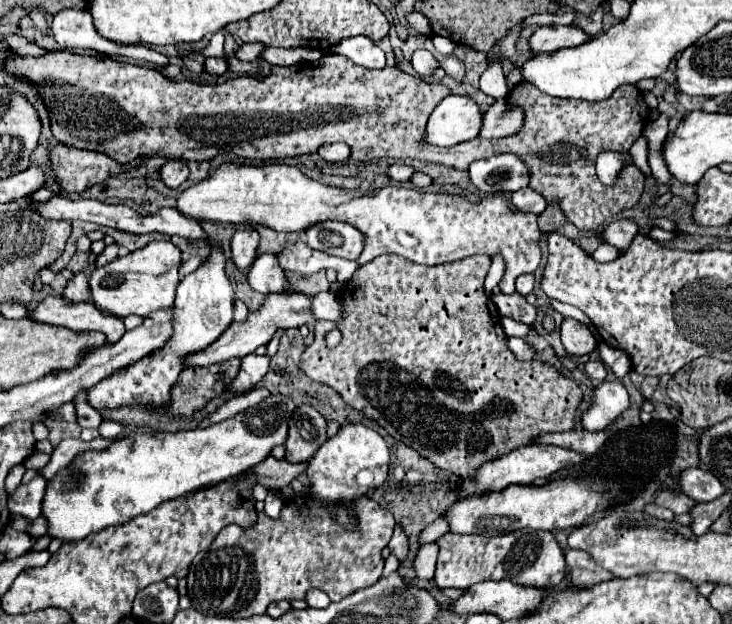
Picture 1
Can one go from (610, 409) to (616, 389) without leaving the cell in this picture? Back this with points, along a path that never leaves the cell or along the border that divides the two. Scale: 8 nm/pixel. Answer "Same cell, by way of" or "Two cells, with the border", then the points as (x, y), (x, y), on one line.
Same cell, by way of (616, 400)

